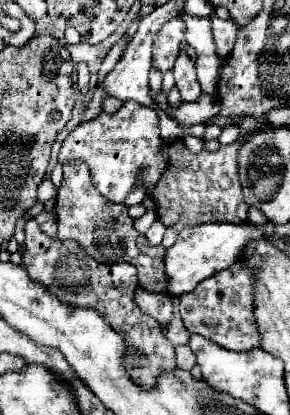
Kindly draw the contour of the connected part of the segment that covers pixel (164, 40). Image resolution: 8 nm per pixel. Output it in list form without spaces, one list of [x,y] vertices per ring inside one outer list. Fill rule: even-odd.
[[[181,17],[171,19],[153,43],[153,67],[159,71],[171,71],[179,55],[179,45],[185,41],[185,21]]]

